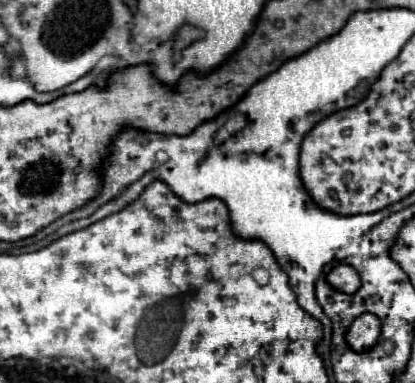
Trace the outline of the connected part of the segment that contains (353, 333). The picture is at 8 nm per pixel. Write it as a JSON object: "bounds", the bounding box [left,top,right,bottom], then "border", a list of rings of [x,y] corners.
{"bounds":[346,314,380,352],"border":[[[362,314],[352,322],[346,340],[351,349],[364,352],[374,346],[378,336],[380,336],[380,318],[376,318],[374,314]]]}

